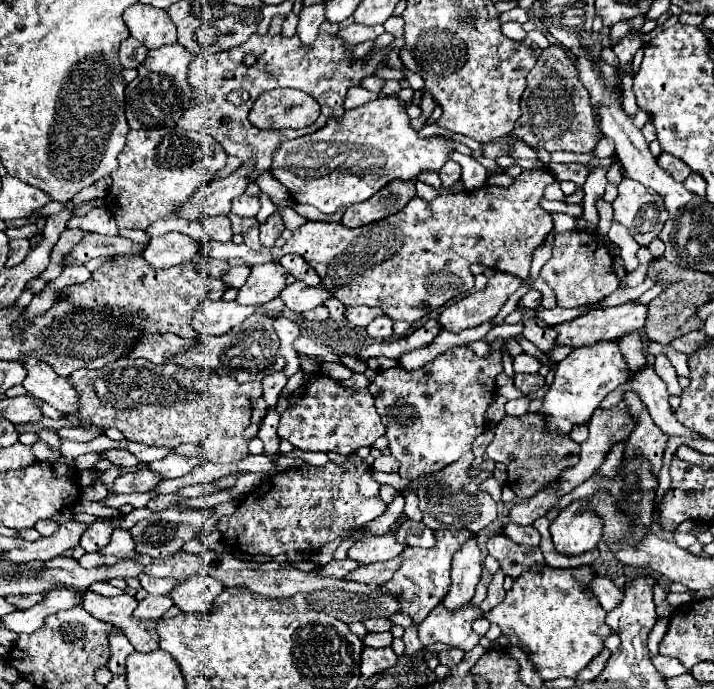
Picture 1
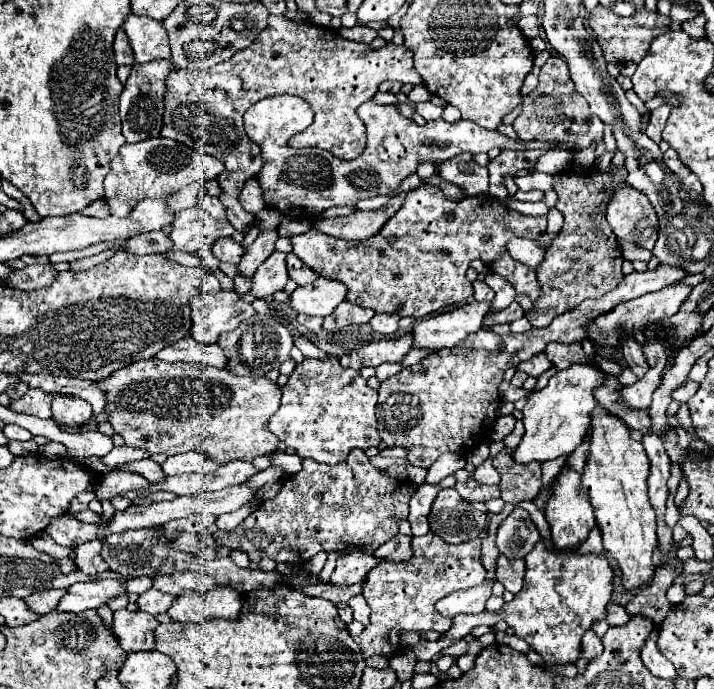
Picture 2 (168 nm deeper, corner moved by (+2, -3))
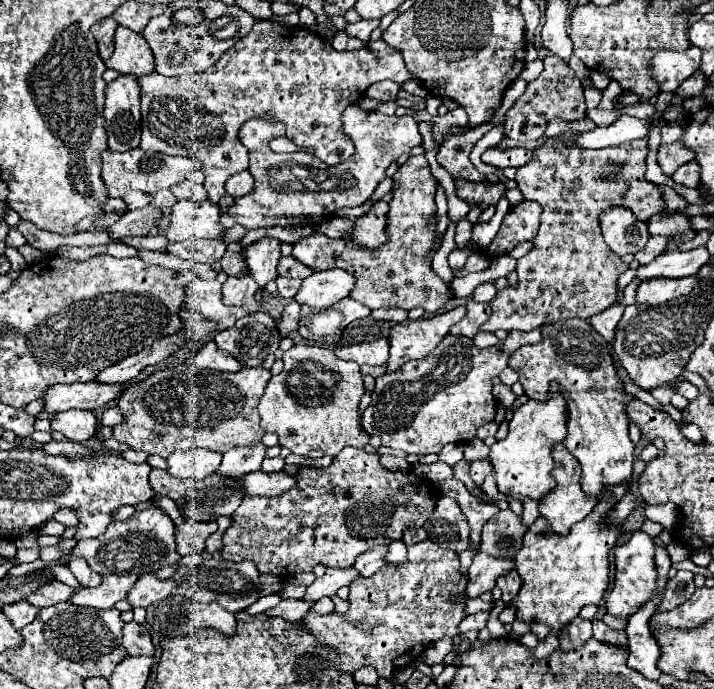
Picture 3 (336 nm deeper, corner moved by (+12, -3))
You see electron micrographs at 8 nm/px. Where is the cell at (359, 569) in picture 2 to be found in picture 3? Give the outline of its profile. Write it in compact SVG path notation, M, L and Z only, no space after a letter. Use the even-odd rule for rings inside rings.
M346 567L346 569L328 569L322 577L318 577L306 591L304 599L306 601L320 601L322 597L334 597L336 591L344 585L350 585L356 579L356 569Z

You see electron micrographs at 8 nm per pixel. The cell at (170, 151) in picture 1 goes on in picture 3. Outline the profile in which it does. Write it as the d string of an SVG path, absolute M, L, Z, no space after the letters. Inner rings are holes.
M140 147L132 151L102 151L102 181L110 197L118 197L128 209L140 209L150 203L158 189L168 189L186 179L186 173L198 169L200 163L188 157L170 157L160 151L144 151Z

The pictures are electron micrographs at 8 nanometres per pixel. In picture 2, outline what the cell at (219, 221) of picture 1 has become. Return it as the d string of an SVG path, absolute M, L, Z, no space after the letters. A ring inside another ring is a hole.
M218 239L218 243L214 243L214 247L212 247L212 253L218 261L226 261L232 265L240 263L242 251L244 251L244 247L232 239Z

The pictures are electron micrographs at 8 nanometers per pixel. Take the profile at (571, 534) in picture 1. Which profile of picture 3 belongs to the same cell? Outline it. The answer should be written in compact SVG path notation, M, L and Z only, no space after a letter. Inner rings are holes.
M558 443L558 447L554 447L552 455L554 455L554 463L556 463L556 467L554 467L554 471L552 471L552 477L556 479L556 487L554 487L552 491L548 491L548 495L544 495L544 499L540 501L538 509L540 509L542 517L546 519L548 527L550 527L556 535L568 535L568 531L570 531L570 527L572 527L574 523L586 519L586 517L592 513L596 501L594 501L594 499L588 499L588 497L582 493L580 483L578 483L578 479L580 479L580 465L578 465L578 461L566 451L566 447L562 447L562 443Z

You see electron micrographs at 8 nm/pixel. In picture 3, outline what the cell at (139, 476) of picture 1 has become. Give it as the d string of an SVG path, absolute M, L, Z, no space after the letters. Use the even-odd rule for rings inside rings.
M258 443L256 447L236 447L228 453L224 453L222 463L218 467L218 473L224 477L240 477L244 473L260 471L260 463L264 459L264 445Z

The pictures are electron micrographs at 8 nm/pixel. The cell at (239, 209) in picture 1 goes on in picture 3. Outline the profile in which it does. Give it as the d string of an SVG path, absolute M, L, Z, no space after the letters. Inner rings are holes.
M242 171L242 173L232 175L232 179L226 181L226 191L228 191L234 199L238 199L238 197L248 195L248 193L252 191L252 185L254 185L252 175L250 175L248 171Z

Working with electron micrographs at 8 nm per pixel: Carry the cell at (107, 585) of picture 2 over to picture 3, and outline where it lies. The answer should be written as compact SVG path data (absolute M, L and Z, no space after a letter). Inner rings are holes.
M106 575L102 583L94 589L78 587L70 597L70 603L82 607L96 607L96 609L112 609L116 601L124 599L126 593L136 583L136 575Z

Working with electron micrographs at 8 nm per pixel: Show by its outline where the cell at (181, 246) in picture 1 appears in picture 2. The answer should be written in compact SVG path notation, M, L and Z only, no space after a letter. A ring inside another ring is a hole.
M200 205L176 213L172 227L172 251L186 253L196 253L202 247L212 247L218 239L230 237L234 233L234 227L228 223L228 219L214 219Z

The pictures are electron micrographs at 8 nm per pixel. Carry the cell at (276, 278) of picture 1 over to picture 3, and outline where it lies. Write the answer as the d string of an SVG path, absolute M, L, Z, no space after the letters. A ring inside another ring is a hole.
M264 237L246 249L246 263L248 263L250 275L260 285L260 289L264 289L270 281L278 277L278 271L276 271L278 259L280 259L280 241L276 239Z

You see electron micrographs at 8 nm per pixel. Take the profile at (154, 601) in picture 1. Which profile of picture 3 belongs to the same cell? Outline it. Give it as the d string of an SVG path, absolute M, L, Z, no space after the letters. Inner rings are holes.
M146 573L142 575L136 585L132 587L132 591L128 593L126 601L132 605L132 607L150 607L154 601L160 601L160 599L166 599L172 591L174 591L176 583L172 583L170 579L162 581L162 579L156 579L154 575Z

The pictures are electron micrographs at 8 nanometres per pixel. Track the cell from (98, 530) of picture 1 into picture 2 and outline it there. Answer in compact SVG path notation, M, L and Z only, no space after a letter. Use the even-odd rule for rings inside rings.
M90 541L90 543L76 547L76 567L84 575L96 577L96 575L108 571L104 559L100 557L100 549L102 549L102 543L98 543L98 541Z

